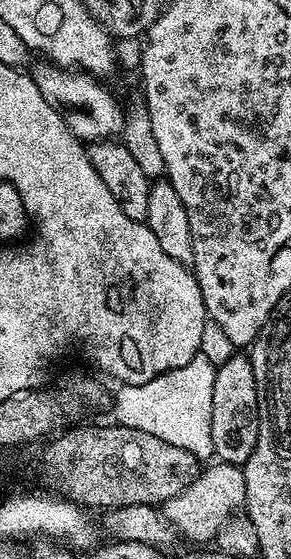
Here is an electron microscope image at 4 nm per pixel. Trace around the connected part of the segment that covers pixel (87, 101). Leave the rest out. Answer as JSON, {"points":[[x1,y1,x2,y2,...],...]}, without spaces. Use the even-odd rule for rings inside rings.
{"points":[[41,61,37,68,31,71,35,85,39,85,39,93,54,107,81,107,71,118,71,130,76,139,86,144,100,143,119,137,125,128,125,112,113,100,113,95,104,87,102,80,95,75,88,75,86,71,66,69,48,61]]}

